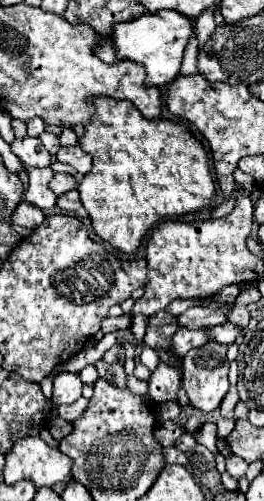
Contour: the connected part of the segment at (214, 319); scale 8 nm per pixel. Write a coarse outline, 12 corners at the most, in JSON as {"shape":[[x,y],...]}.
{"shape":[[195,306],[179,316],[187,328],[211,328],[227,322],[223,308]]}

